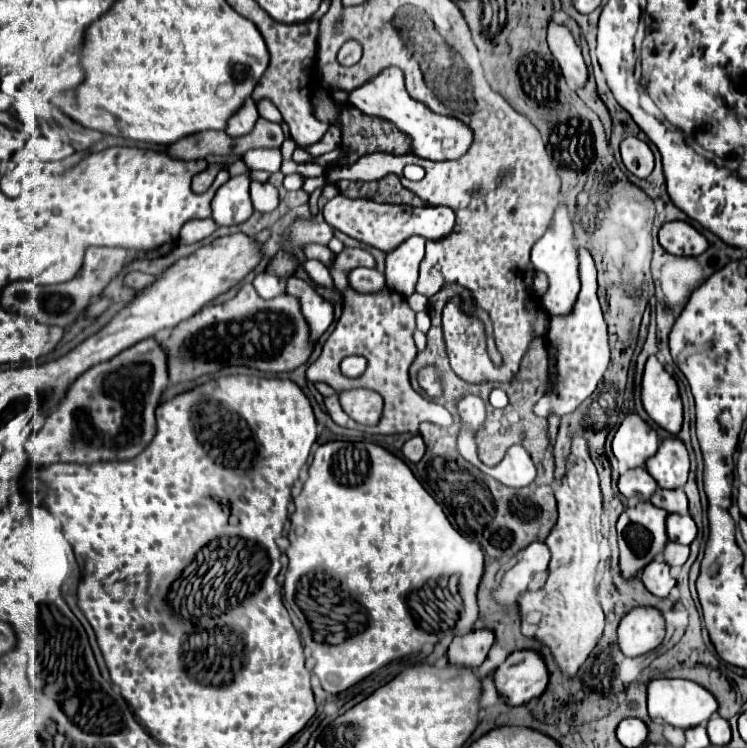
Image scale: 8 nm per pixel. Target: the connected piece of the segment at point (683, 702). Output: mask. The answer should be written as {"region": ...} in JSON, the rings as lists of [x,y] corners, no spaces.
{"region":[[[653,679],[647,689],[647,707],[651,719],[663,719],[665,723],[679,727],[679,729],[691,729],[699,723],[705,723],[711,719],[711,715],[717,711],[717,699],[699,683],[687,681],[687,679]]]}

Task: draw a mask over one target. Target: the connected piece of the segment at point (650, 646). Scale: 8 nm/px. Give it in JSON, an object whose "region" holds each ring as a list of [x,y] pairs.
{"region":[[[637,607],[619,623],[619,649],[625,657],[639,657],[653,651],[665,637],[665,619],[657,609]]]}

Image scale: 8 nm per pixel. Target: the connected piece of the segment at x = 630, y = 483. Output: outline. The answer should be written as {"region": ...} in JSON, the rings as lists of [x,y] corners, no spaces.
{"region":[[[639,469],[639,471],[627,471],[619,477],[619,483],[617,483],[621,495],[625,495],[627,499],[639,495],[641,499],[651,499],[651,495],[657,491],[657,481],[645,471],[645,469]]]}

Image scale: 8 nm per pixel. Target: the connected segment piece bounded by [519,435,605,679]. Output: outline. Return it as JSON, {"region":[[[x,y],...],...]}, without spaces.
{"region":[[[573,435],[571,453],[563,479],[553,485],[559,519],[551,535],[545,539],[551,551],[549,577],[537,591],[525,591],[519,597],[521,633],[549,647],[559,671],[565,677],[575,677],[599,643],[605,627],[605,615],[595,595],[595,571],[601,561],[601,489],[599,475],[591,461],[587,439]]]}

